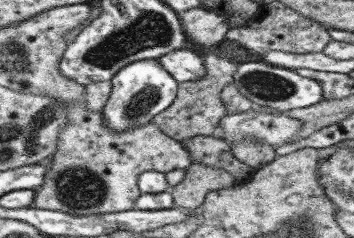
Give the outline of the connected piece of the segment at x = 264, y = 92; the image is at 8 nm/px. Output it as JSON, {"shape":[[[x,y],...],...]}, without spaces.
{"shape":[[[246,62],[239,64],[233,74],[233,82],[238,92],[254,106],[269,106],[279,112],[299,109],[319,103],[323,96],[323,88],[319,81],[300,76],[292,69],[280,68],[264,62]]]}

